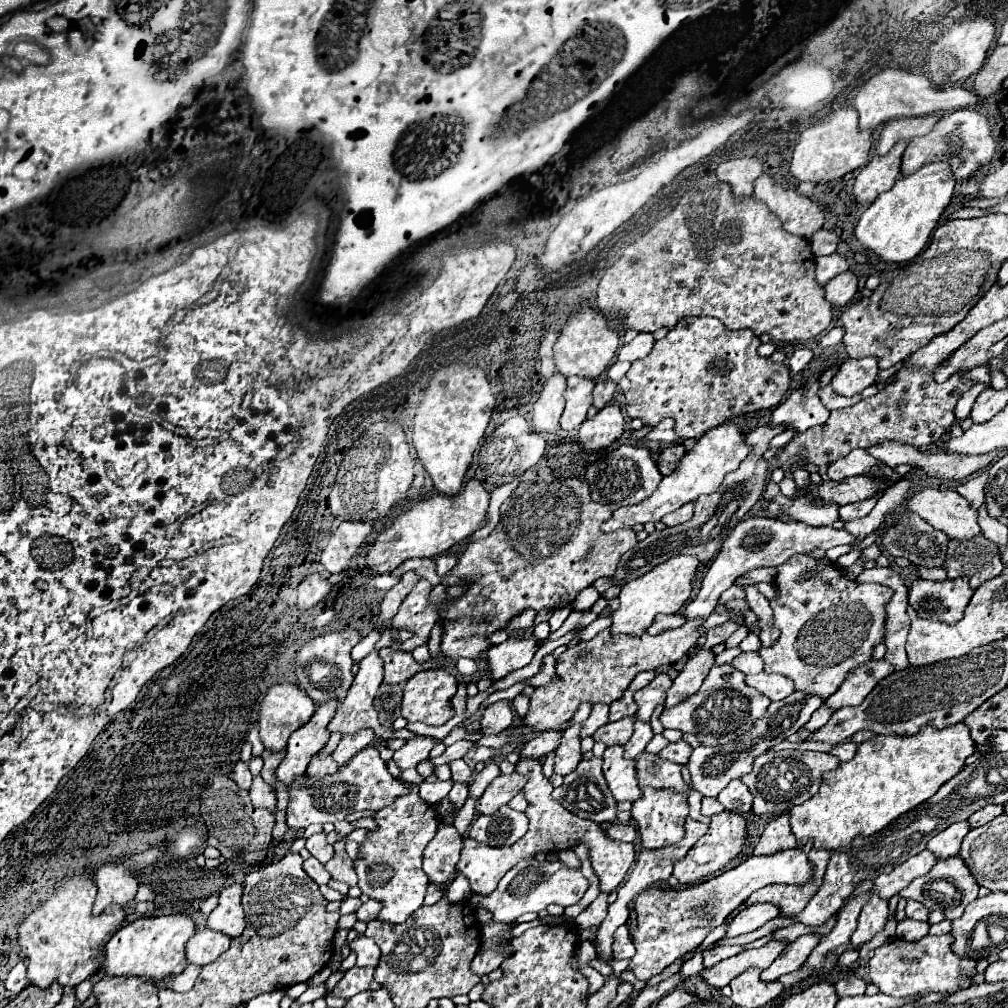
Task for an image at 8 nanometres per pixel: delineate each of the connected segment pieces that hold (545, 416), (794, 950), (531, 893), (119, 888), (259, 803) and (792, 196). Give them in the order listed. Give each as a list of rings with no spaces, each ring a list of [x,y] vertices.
[[[554,373],[544,381],[540,397],[534,403],[532,429],[536,433],[550,435],[560,429],[558,421],[564,411],[564,389],[566,389],[566,379],[560,373]]]
[[[808,933],[798,937],[794,943],[786,945],[784,951],[774,959],[774,963],[762,971],[762,981],[776,981],[780,975],[796,971],[804,963],[804,959],[808,959],[808,951],[812,951],[812,947],[816,947],[818,941],[818,933]]]
[[[532,859],[532,861],[520,861],[516,867],[512,867],[502,877],[502,881],[498,883],[498,887],[492,895],[472,895],[470,903],[474,903],[476,907],[490,909],[492,915],[494,915],[494,921],[510,923],[510,921],[516,921],[516,917],[522,915],[522,913],[528,913],[528,911],[538,913],[552,903],[562,905],[562,907],[576,905],[582,899],[582,895],[586,893],[588,887],[590,887],[590,883],[582,875],[580,867],[570,869],[558,859],[556,861],[550,861],[550,859],[536,861],[536,859]]]
[[[106,863],[96,871],[98,895],[94,903],[94,915],[100,915],[108,905],[124,905],[134,901],[138,891],[138,879],[120,863]]]
[[[256,775],[254,781],[252,781],[250,799],[252,799],[252,803],[256,807],[264,807],[268,811],[276,809],[276,793],[274,793],[274,789],[268,783],[264,783],[264,779],[260,775]]]
[[[762,173],[760,179],[756,179],[754,195],[768,205],[768,209],[792,235],[810,239],[824,223],[824,213],[816,203],[812,203],[808,197],[784,189],[768,173]]]

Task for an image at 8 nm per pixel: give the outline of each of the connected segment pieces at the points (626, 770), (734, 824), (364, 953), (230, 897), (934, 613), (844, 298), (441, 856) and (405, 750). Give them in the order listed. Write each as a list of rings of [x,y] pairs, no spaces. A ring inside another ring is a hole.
[[[614,745],[614,747],[606,747],[604,751],[604,777],[606,783],[614,795],[616,801],[636,801],[640,799],[640,787],[636,781],[636,767],[634,761],[624,759],[624,747],[622,745]]]
[[[722,811],[718,815],[712,815],[710,817],[710,825],[708,825],[708,831],[706,835],[696,841],[696,845],[686,853],[684,859],[680,859],[676,863],[676,873],[674,877],[686,885],[686,883],[692,883],[692,881],[700,881],[704,879],[706,875],[712,875],[712,873],[718,873],[722,871],[730,861],[734,861],[742,849],[744,849],[744,843],[748,839],[748,833],[746,833],[746,819],[740,815],[740,813],[734,813],[734,811]]]
[[[356,937],[352,943],[350,943],[350,949],[356,953],[358,961],[356,965],[360,967],[376,967],[376,963],[380,961],[380,949],[376,947],[376,943],[372,943],[372,939],[368,937]]]
[[[230,885],[220,893],[218,907],[208,915],[208,927],[220,931],[230,939],[242,935],[244,931],[244,911],[242,911],[242,885]]]
[[[918,577],[910,585],[908,601],[922,619],[958,623],[970,603],[972,593],[974,591],[970,589],[968,579],[926,581]]]
[[[844,271],[844,275],[836,275],[836,279],[828,281],[828,285],[824,285],[826,291],[826,299],[832,305],[846,305],[854,293],[858,291],[858,275],[854,271]]]
[[[440,823],[434,839],[424,849],[424,873],[430,877],[430,883],[436,883],[444,889],[448,877],[456,871],[460,851],[462,837],[454,825]]]
[[[414,735],[406,741],[406,745],[402,749],[398,749],[394,753],[394,761],[400,769],[408,769],[408,767],[416,767],[418,763],[422,763],[424,759],[430,757],[432,747],[438,743],[438,739],[434,737],[422,737],[422,735]]]

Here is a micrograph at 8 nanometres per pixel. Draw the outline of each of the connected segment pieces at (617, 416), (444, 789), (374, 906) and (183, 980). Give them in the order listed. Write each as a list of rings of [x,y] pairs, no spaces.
[[[608,403],[592,419],[586,419],[580,425],[580,441],[588,449],[600,449],[620,439],[622,431],[624,431],[622,411],[616,403]]]
[[[452,779],[446,781],[437,781],[435,783],[424,781],[419,785],[419,795],[427,803],[434,805],[448,795],[452,786]]]
[[[370,899],[368,903],[364,903],[358,911],[356,911],[356,917],[358,917],[358,921],[372,921],[372,919],[376,919],[376,915],[378,915],[378,911],[380,911],[380,903],[376,903],[374,899]]]
[[[188,965],[184,973],[176,975],[176,977],[170,981],[170,989],[172,989],[172,991],[188,991],[188,989],[196,983],[196,977],[200,975],[200,971],[202,971],[202,967],[198,967],[198,965]]]

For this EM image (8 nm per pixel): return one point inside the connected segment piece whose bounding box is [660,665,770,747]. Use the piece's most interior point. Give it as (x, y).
(725, 707)

